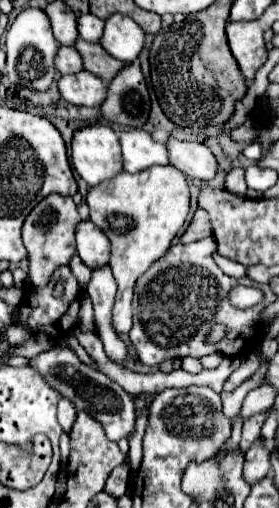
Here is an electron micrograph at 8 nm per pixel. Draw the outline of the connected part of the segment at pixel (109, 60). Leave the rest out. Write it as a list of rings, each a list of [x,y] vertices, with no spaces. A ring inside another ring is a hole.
[[[78,40],[74,46],[82,54],[86,70],[90,74],[102,78],[106,84],[112,82],[112,76],[116,76],[116,72],[120,72],[120,68],[126,66],[122,60],[116,60],[108,52],[104,52],[104,48],[100,44],[88,44],[84,40]]]

